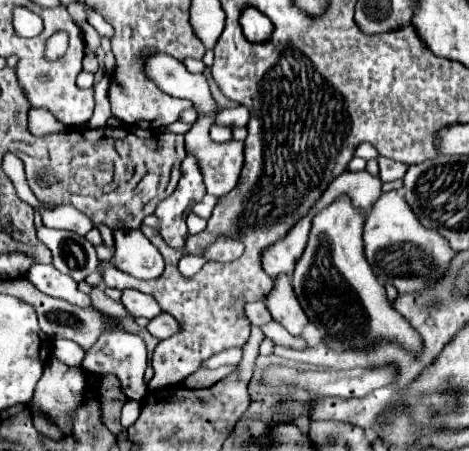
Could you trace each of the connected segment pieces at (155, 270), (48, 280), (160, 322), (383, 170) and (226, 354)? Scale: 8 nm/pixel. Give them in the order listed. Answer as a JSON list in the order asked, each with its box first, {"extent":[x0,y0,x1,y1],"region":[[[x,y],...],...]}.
[{"extent":[114,230,164,280],"region":[[[140,230],[114,232],[114,240],[116,240],[114,264],[122,272],[138,280],[152,280],[162,274],[164,258]]]},{"extent":[26,264,90,306],"region":[[[34,264],[30,270],[28,270],[28,276],[26,276],[40,292],[48,294],[48,296],[54,296],[54,298],[62,298],[62,300],[68,300],[76,306],[90,306],[90,298],[88,294],[82,294],[76,286],[76,282],[58,272],[52,264]]]},{"extent":[146,314,180,340],"region":[[[160,314],[160,316],[152,318],[146,328],[148,328],[148,332],[150,332],[152,336],[156,336],[158,340],[164,340],[164,338],[174,336],[174,334],[180,330],[180,324],[178,324],[178,320],[176,320],[174,316],[170,316],[170,314]]]},{"extent":[378,158,406,182],"region":[[[378,158],[378,162],[380,162],[380,180],[382,182],[392,182],[392,180],[398,180],[398,178],[402,178],[404,176],[404,172],[406,172],[406,164],[402,164],[402,162],[394,162],[394,160],[388,160],[388,158]]]},{"extent":[201,348,242,369],"region":[[[230,348],[202,361],[201,367],[216,369],[223,365],[238,365],[242,355],[242,348]]]}]

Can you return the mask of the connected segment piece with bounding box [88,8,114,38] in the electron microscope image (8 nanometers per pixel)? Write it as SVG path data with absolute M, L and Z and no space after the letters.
M88 8L88 22L98 30L100 36L106 36L106 38L112 38L114 36L114 28L98 12L94 12L90 8Z

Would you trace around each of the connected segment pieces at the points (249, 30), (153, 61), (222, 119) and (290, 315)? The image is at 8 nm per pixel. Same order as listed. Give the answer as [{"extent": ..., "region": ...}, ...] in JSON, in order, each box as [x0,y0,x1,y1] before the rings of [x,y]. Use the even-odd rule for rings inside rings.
[{"extent":[240,8,272,42],"region":[[[244,8],[240,16],[242,32],[252,42],[264,42],[268,36],[272,36],[272,22],[256,8]]]},{"extent":[142,52,216,112],"region":[[[164,52],[150,56],[142,72],[166,94],[192,100],[198,112],[216,110],[216,102],[208,90],[208,82],[204,74],[188,72],[184,64],[174,56],[168,56]]]},{"extent":[216,106,248,126],"region":[[[236,106],[230,110],[222,110],[216,116],[216,124],[222,126],[246,126],[248,124],[248,108]]]},{"extent":[266,276,308,336],"region":[[[280,276],[272,288],[272,292],[266,296],[266,306],[276,322],[280,322],[292,336],[300,336],[308,324],[308,318],[304,310],[300,308],[300,302],[294,296],[294,290],[286,276]]]}]

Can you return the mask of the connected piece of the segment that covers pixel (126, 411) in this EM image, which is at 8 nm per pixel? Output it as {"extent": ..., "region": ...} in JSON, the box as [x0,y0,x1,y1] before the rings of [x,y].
{"extent":[122,400,141,428],"region":[[[128,400],[126,404],[124,404],[124,408],[122,408],[122,426],[124,428],[128,428],[136,418],[138,418],[138,414],[141,412],[141,402],[138,400]]]}

